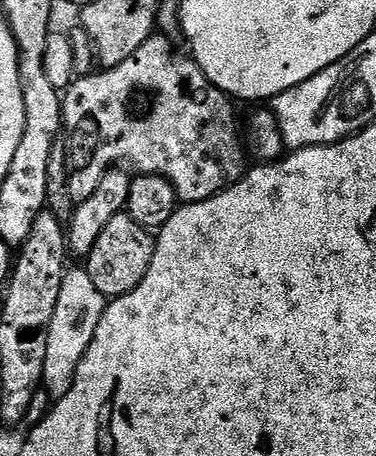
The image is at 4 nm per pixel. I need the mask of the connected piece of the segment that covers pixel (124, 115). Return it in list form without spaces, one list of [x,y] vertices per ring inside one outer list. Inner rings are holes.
[[[153,34],[126,62],[96,70],[93,76],[84,76],[81,80],[80,77],[73,79],[63,93],[62,132],[67,143],[70,196],[76,204],[86,202],[86,198],[98,190],[98,182],[117,166],[127,166],[136,174],[166,178],[175,186],[176,195],[184,204],[197,204],[217,196],[245,175],[246,148],[241,133],[240,136],[236,133],[233,101],[206,78],[195,60],[187,55],[179,56],[168,40],[171,39],[167,35]],[[143,108],[146,115],[156,112],[160,119],[160,140],[140,136],[144,132]]]

